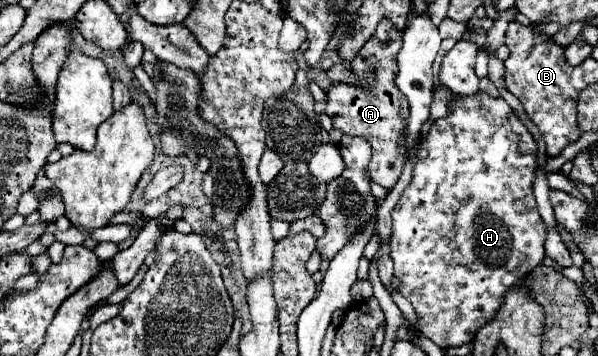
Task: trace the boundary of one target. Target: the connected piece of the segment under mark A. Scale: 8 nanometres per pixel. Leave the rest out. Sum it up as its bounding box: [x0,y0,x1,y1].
[325,19,409,189]

